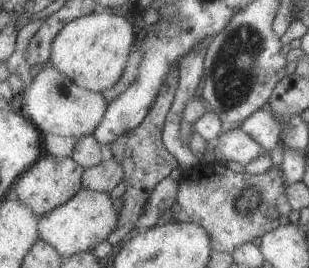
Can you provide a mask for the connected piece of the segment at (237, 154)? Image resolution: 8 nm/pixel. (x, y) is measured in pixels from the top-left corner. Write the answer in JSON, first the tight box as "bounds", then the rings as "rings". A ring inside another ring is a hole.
{"bounds":[216,128,267,166],"rings":[[[242,128],[225,132],[216,144],[226,161],[239,162],[244,166],[267,152],[259,141]]]}

